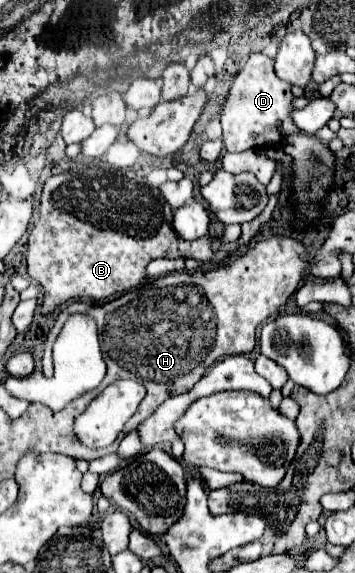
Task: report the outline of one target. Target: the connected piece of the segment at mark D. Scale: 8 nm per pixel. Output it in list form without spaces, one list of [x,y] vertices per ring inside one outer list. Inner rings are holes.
[[[251,54],[245,68],[235,78],[231,96],[223,108],[221,126],[225,148],[229,152],[243,152],[249,148],[275,146],[283,140],[283,136],[299,132],[295,124],[291,124],[291,100],[291,86],[277,78],[277,74],[273,72],[273,60],[263,54]],[[243,72],[249,72],[247,80],[243,80]]]

